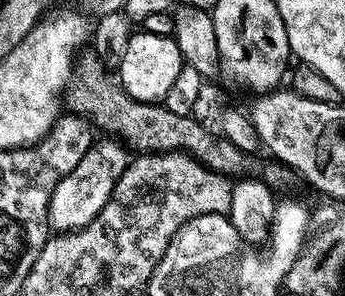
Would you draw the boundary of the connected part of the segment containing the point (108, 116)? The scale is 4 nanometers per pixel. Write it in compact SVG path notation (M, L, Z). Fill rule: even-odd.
M91 45L80 48L74 56L72 71L63 92L64 108L72 114L90 119L98 129L115 133L143 153L166 153L182 150L200 160L205 167L226 177L244 174L248 156L231 140L215 137L191 116L177 115L163 103L143 103L129 96L120 80L108 72ZM235 175L235 176L233 176Z

